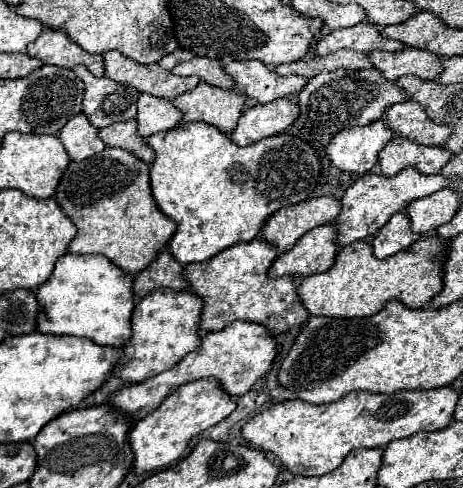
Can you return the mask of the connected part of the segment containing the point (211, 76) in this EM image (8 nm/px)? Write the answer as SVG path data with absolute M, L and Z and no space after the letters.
M193 58L187 62L179 62L171 72L175 76L199 76L199 80L215 88L223 88L223 90L233 88L233 80L223 72L221 64L211 58Z

